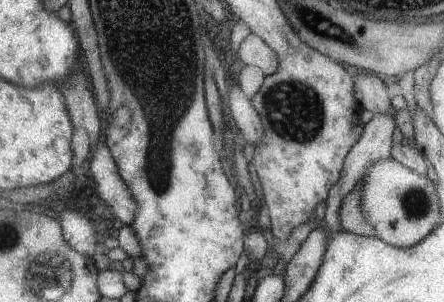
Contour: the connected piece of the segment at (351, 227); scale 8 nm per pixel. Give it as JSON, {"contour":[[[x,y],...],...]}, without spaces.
{"contour":[[[358,181],[356,186],[349,192],[341,202],[339,210],[339,219],[344,231],[354,233],[363,237],[374,237],[376,231],[362,214],[360,208],[360,193],[362,190],[362,181]]]}

